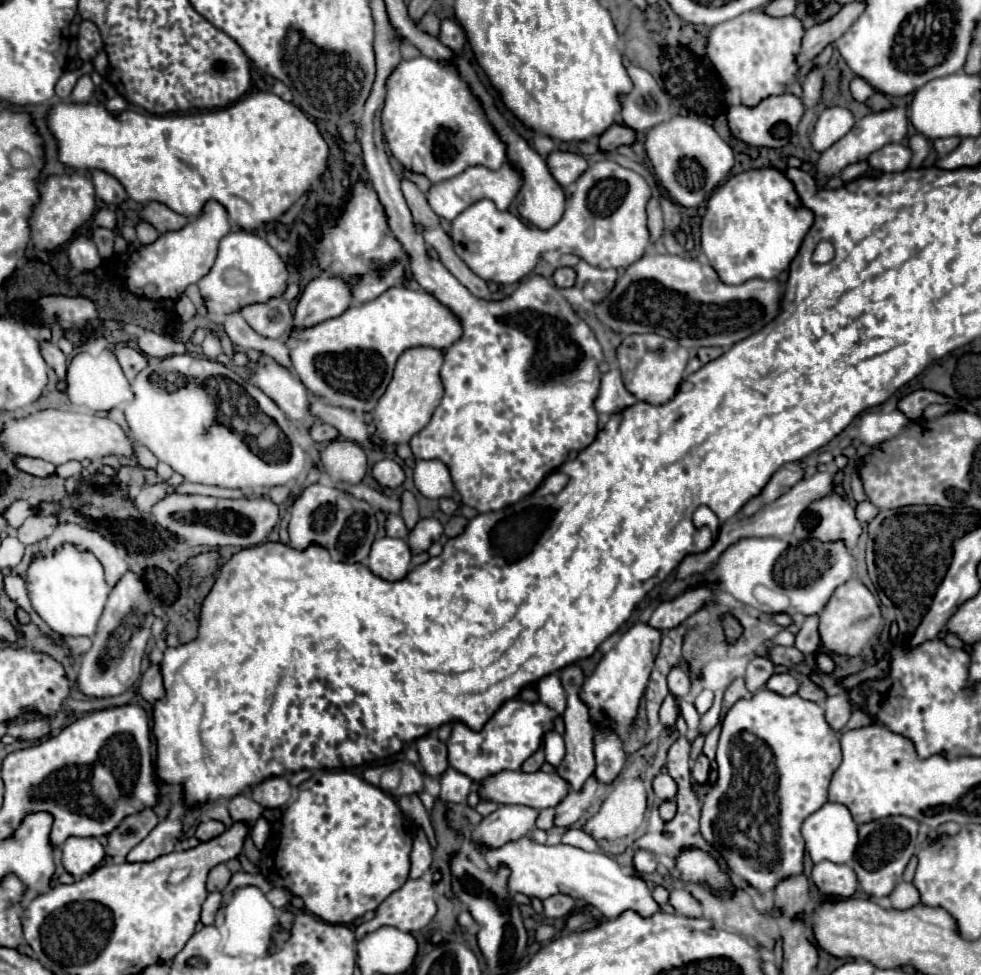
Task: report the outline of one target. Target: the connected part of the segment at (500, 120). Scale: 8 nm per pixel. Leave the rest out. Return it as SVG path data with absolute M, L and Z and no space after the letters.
M458 59L458 67L462 67L462 75L466 75L466 79L470 79L470 83L474 83L474 95L478 95L478 99L482 99L482 103L486 103L486 111L490 111L490 123L498 123L498 131L502 131L502 139L506 139L508 143L508 159L522 171L524 175L524 183L522 189L516 195L516 205L518 205L518 213L528 219L532 225L536 225L538 229L550 229L554 223L558 223L562 219L564 213L564 205L566 205L566 193L564 187L552 177L546 161L532 149L528 147L528 143L518 137L506 123L506 119L498 113L498 109L494 107L494 101L490 97L490 93L484 89L484 85L480 83L478 75L474 73L474 69L470 67L470 63L466 59Z

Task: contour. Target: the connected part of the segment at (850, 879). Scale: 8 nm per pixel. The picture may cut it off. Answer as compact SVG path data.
M816 863L812 869L812 881L824 895L854 895L858 889L856 873L844 863Z

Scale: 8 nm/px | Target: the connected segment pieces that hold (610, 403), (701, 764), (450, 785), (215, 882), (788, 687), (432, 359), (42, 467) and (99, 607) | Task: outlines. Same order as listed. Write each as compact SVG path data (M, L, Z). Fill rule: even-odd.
M610 369L602 375L600 381L600 393L594 401L594 407L600 415L612 415L618 413L630 405L634 405L638 399L624 387L622 375L618 369Z
M700 755L700 757L696 759L694 769L692 769L692 779L694 779L694 783L704 785L704 783L708 781L708 773L710 773L710 761L708 761L704 755Z
M448 767L440 777L440 785L442 785L440 799L450 801L450 803L462 803L470 793L472 781L466 775L462 775L460 771Z
M224 863L216 865L216 867L208 873L206 889L208 889L208 891L222 891L222 889L226 887L226 883L228 883L230 875L232 875L232 873L230 873L230 869L228 869Z
M776 673L766 681L766 689L778 695L794 695L798 687L800 687L798 679L794 679L790 673Z
M422 345L410 347L398 357L394 367L394 377L374 409L374 425L378 429L378 435L386 443L394 443L394 445L406 443L422 427L426 427L426 423L430 421L434 409L438 407L444 395L444 385L440 377L442 363L444 363L444 353L440 349L422 347Z
M16 455L14 457L14 465L20 469L20 471L26 471L30 475L36 475L36 477L50 477L54 475L56 467L52 463L46 463L44 459L34 459L34 457L24 457L24 455Z
M62 543L54 553L34 553L26 569L26 591L34 611L44 623L64 637L94 637L108 599L102 563L74 543Z

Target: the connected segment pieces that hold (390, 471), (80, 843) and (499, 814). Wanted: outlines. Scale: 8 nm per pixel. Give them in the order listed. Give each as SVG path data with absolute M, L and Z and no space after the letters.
M382 459L382 461L374 463L372 477L376 479L376 483L382 489L396 489L404 481L404 471L402 471L402 467L396 461Z
M82 837L66 839L60 851L62 851L62 865L72 877L88 875L102 863L106 855L98 839L82 839Z
M500 805L494 813L482 819L480 825L474 827L474 835L482 839L482 843L490 843L490 847L498 847L498 843L508 843L510 839L520 839L534 829L538 811L526 805Z

